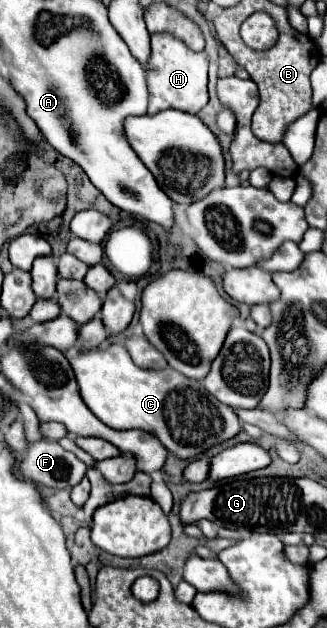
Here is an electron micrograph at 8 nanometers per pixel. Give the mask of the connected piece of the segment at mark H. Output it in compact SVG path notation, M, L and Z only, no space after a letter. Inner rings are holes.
M153 33L151 35L151 57L145 65L147 71L147 85L149 85L149 93L151 93L151 101L149 101L149 115L155 115L163 109L179 109L179 111L187 111L187 113L197 113L205 107L205 97L209 99L207 91L205 91L205 79L207 79L207 69L209 69L209 55L207 51L193 51L189 49L181 39L177 39L171 33Z

